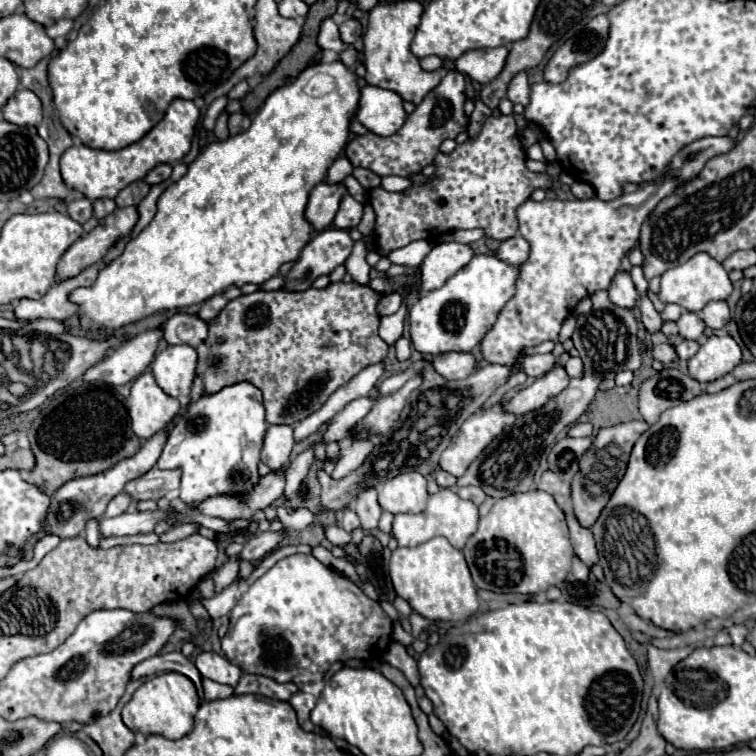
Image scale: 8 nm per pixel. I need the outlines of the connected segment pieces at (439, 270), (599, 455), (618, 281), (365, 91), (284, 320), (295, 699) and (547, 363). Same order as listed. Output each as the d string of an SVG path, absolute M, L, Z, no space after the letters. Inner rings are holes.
M442 242L436 244L430 254L424 258L422 270L422 290L434 290L444 286L462 266L466 266L474 256L474 250L468 244L460 242Z
M634 420L634 422L624 422L624 424L616 424L610 428L602 428L592 446L586 450L586 454L580 460L580 470L572 480L572 502L574 502L574 514L578 518L578 522L586 528L590 528L596 518L600 516L602 508L606 506L606 502L610 500L614 488L618 486L620 478L626 472L626 464L628 464L628 456L632 452L634 442L640 438L642 432L646 432L650 426L644 420Z
M618 272L612 278L608 294L610 294L610 300L616 306L622 306L622 308L634 308L636 298L638 298L638 292L636 292L634 282L632 282L632 278L630 278L628 272Z
M366 86L362 88L356 120L376 136L390 136L406 120L402 98L390 90L382 90L378 86Z
M332 282L322 290L256 290L230 300L216 322L210 322L206 348L196 348L198 368L190 398L196 400L228 384L250 380L264 394L270 424L304 420L362 368L386 358L388 344L378 336L380 298L382 294L358 282ZM308 316L322 318L322 340ZM256 374L264 382L256 382Z
M299 690L296 694L292 694L292 698L288 700L292 704L292 708L296 710L296 714L298 714L300 728L306 730L306 732L314 730L314 724L310 722L310 713L316 705L316 700L314 695L302 690Z
M520 352L516 356L516 360L522 360L522 370L526 372L526 376L534 378L544 376L556 364L556 356L552 352L548 352L548 354L524 354L524 352Z

